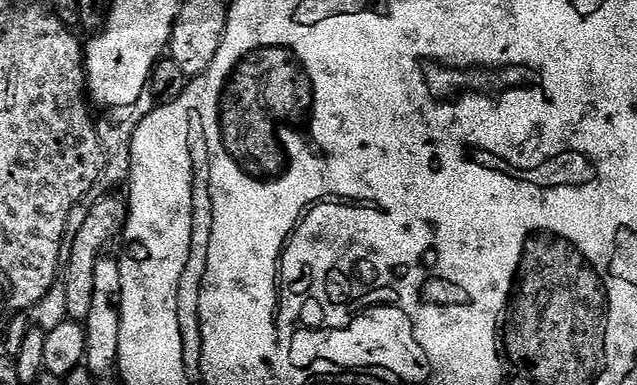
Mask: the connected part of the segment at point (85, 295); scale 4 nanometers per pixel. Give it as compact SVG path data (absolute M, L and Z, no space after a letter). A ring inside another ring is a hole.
M122 196L103 197L95 201L75 237L70 238L65 253L65 268L61 273L61 284L65 289L67 316L72 321L82 322L89 313L89 303L93 299L93 267L97 259L108 252L107 244L122 234L127 223L127 203Z

